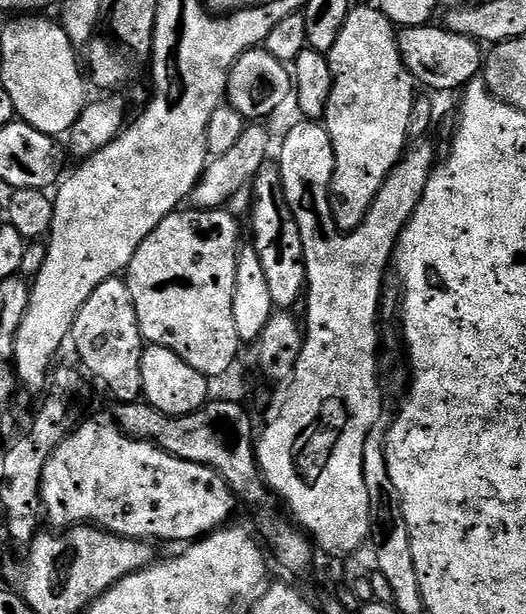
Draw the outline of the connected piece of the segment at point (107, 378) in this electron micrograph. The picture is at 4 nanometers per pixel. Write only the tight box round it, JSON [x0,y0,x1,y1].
[70,276,146,402]

